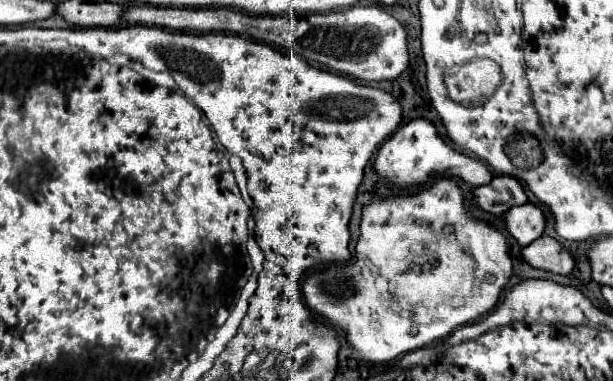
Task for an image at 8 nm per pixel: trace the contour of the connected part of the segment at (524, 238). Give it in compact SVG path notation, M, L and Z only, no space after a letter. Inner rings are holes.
M532 203L518 205L506 213L506 229L522 247L538 239L544 233L544 227L546 227L546 217L542 209Z

